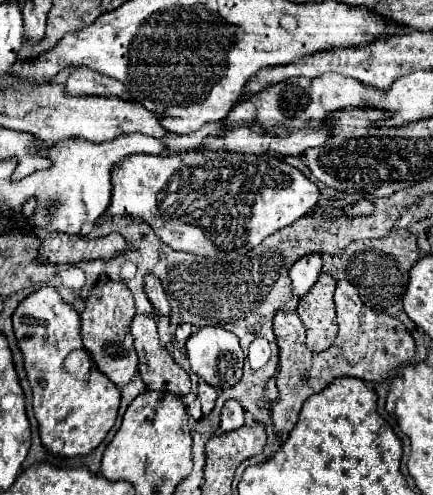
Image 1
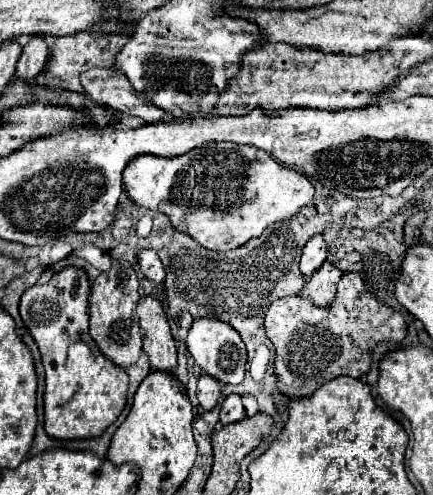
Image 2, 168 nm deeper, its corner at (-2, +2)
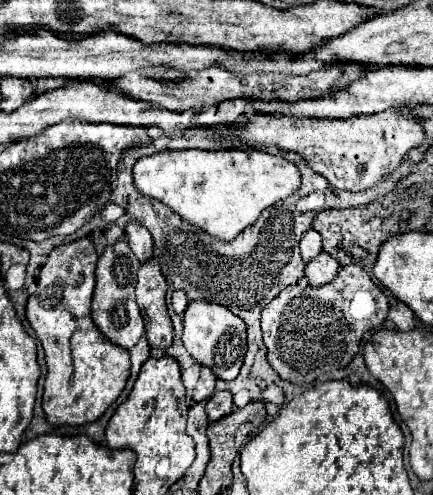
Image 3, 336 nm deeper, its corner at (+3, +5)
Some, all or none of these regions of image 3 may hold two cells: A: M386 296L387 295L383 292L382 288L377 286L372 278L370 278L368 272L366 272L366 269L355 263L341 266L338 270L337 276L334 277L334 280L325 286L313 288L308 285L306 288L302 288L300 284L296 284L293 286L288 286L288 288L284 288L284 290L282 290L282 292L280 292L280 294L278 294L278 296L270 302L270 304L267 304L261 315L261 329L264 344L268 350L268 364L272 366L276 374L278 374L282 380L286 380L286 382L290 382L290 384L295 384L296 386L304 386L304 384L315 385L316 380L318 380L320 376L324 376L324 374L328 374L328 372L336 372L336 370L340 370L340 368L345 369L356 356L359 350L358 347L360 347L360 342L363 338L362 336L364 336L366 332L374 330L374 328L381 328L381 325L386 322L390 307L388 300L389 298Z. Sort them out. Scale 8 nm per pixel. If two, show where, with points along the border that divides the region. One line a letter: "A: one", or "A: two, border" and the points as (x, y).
A: one

